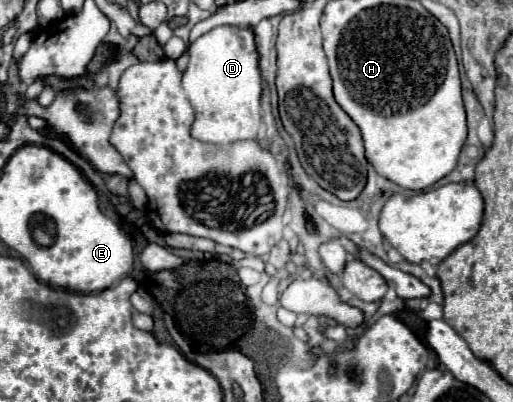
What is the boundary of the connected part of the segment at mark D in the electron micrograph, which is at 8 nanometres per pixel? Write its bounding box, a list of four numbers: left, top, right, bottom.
[183,26,261,144]

